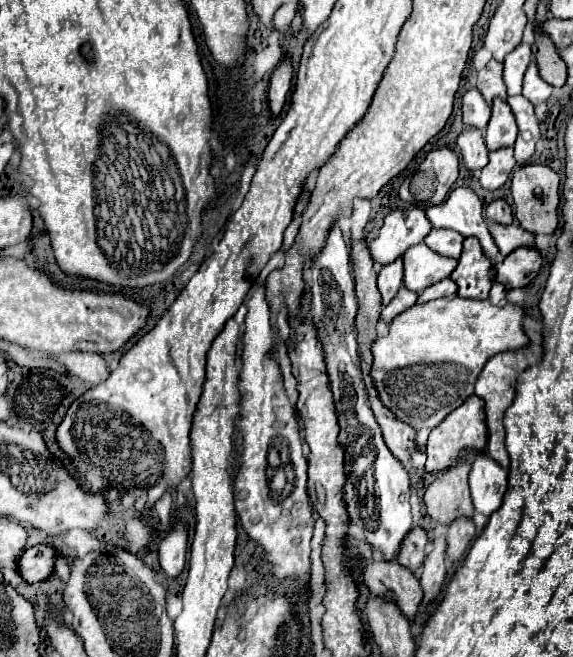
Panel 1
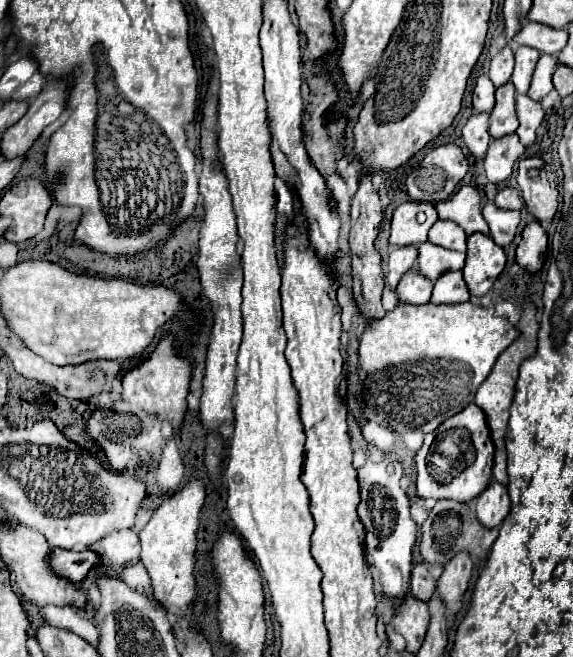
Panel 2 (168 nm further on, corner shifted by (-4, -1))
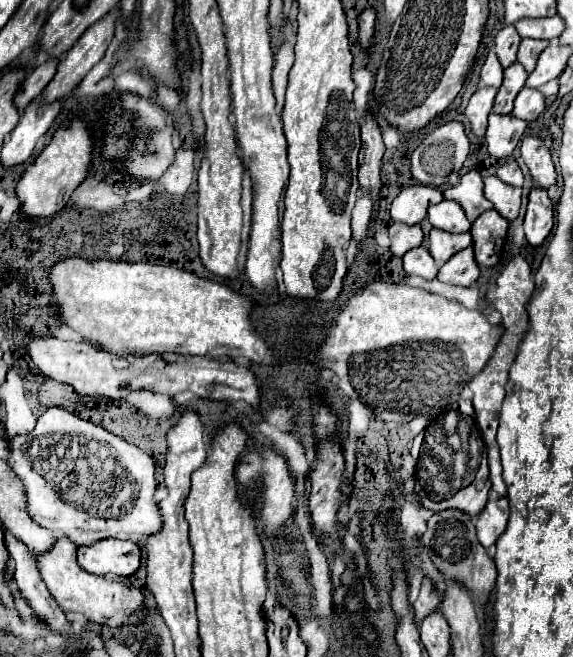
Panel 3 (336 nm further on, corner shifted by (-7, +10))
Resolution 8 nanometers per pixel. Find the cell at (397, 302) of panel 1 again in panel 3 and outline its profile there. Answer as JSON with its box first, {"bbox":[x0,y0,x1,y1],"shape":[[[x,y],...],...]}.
{"bbox":[403,247,437,281],"shape":[[[415,247],[403,255],[403,269],[407,275],[419,275],[427,281],[437,277],[437,263],[429,255],[427,247]]]}

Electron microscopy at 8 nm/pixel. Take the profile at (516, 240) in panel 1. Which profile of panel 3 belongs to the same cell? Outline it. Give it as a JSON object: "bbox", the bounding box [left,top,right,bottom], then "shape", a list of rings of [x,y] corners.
{"bbox":[485,177,521,221],"shape":[[[487,177],[485,179],[485,197],[493,203],[495,211],[505,217],[507,221],[517,219],[519,209],[521,209],[521,189],[505,185],[497,177]]]}

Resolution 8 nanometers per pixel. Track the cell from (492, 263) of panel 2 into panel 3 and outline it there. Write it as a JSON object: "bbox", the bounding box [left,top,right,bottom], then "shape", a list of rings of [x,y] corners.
{"bbox":[471,211,507,267],"shape":[[[487,211],[471,225],[473,237],[473,253],[479,267],[497,265],[497,241],[505,241],[507,237],[507,221],[497,211]]]}

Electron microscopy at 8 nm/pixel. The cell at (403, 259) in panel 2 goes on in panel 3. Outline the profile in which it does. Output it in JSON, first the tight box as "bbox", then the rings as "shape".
{"bbox":[389,223,423,257],"shape":[[[391,223],[389,225],[389,237],[391,237],[391,255],[395,257],[403,257],[409,249],[419,247],[423,241],[423,231],[419,225],[407,227],[401,223]]]}

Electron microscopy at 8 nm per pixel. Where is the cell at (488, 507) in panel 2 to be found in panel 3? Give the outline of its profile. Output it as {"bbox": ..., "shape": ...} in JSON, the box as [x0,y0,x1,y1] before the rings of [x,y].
{"bbox":[475,497,509,549],"shape":[[[491,497],[485,509],[477,515],[475,527],[477,537],[485,549],[493,549],[497,537],[505,531],[509,519],[509,499],[507,497]]]}

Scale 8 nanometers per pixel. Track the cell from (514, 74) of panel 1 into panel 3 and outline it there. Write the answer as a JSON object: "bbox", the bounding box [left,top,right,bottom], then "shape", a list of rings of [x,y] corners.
{"bbox":[517,39,549,73],"shape":[[[521,39],[517,61],[525,67],[527,73],[531,73],[535,69],[537,57],[547,45],[549,45],[549,41],[541,41],[541,39]]]}

